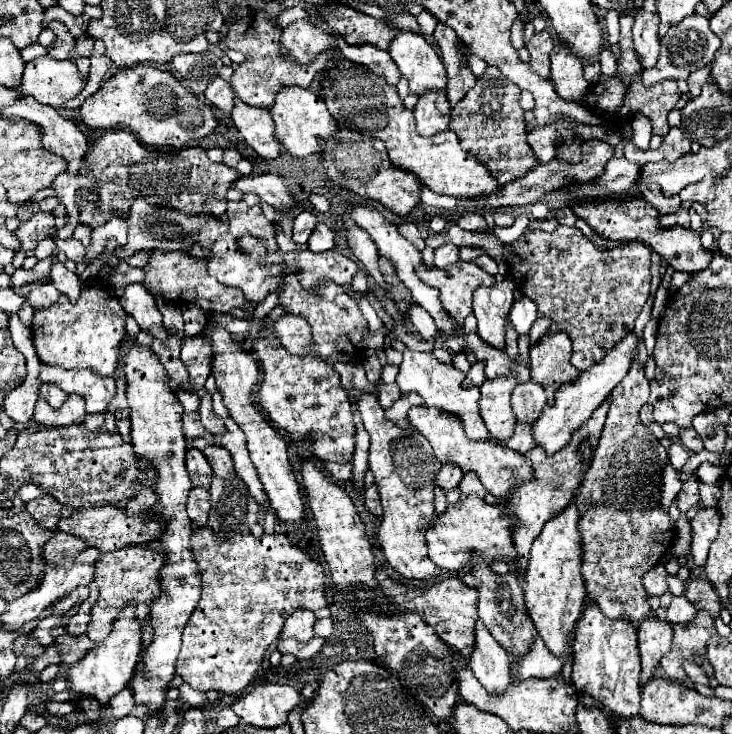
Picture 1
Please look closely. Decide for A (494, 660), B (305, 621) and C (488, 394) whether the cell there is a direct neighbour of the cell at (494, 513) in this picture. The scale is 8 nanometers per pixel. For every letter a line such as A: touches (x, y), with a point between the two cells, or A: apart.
A: apart
B: apart
C: apart

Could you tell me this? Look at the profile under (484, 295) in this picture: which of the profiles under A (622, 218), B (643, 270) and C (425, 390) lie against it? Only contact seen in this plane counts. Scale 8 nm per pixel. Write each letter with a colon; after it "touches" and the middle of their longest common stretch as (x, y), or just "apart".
A: apart
B: touches (513, 281)
C: apart

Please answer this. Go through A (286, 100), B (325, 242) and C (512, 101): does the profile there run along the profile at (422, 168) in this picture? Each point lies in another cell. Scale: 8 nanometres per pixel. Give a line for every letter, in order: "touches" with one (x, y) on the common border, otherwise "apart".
A: touches (329, 110)
B: apart
C: touches (476, 157)

